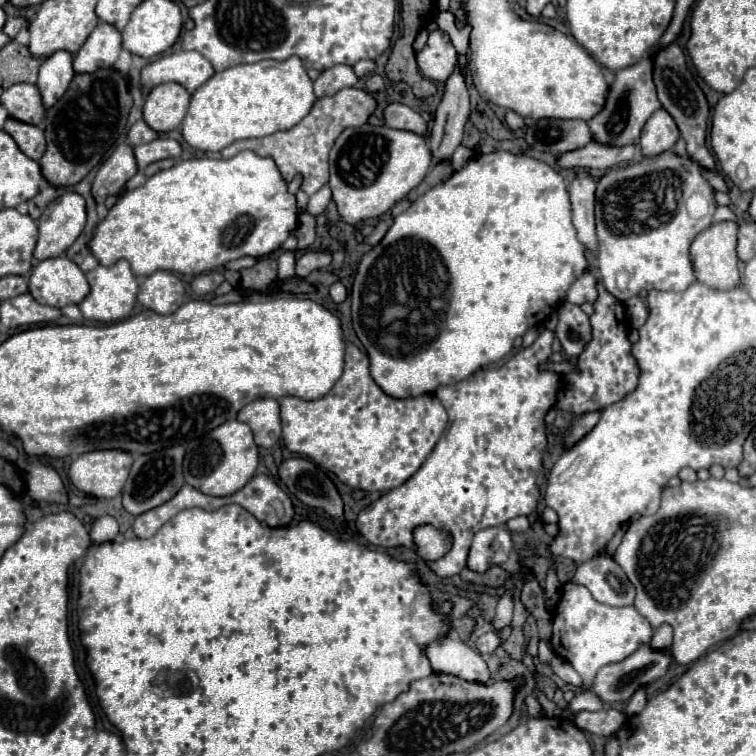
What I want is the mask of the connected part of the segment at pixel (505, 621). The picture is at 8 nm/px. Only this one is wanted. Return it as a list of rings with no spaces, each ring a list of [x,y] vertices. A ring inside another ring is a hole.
[[[505,593],[505,595],[499,599],[497,613],[495,613],[495,619],[493,619],[493,627],[495,627],[495,631],[503,631],[503,629],[511,623],[511,615],[513,615],[511,593]]]

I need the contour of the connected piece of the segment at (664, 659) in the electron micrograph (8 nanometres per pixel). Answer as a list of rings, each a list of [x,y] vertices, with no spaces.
[[[643,645],[633,655],[629,655],[627,659],[623,659],[619,663],[613,663],[613,665],[601,667],[599,673],[595,675],[593,685],[587,691],[593,691],[603,703],[629,701],[629,697],[635,693],[635,689],[639,689],[641,685],[649,685],[655,679],[659,679],[667,671],[669,661],[671,661],[669,651],[653,651],[653,649],[649,649],[649,645]]]

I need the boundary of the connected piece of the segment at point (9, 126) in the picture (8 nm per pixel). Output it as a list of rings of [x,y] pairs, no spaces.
[[[15,119],[5,121],[5,131],[15,139],[17,147],[31,159],[39,161],[45,153],[45,137],[43,131],[35,125],[27,125]]]

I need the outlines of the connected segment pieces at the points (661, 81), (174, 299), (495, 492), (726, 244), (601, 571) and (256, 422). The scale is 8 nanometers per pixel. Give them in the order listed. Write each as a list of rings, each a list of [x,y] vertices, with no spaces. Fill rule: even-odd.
[[[671,43],[671,45],[657,49],[651,55],[651,59],[653,59],[653,83],[657,87],[657,97],[661,101],[661,107],[675,119],[675,123],[681,131],[681,137],[687,143],[689,157],[693,157],[699,165],[703,165],[707,169],[715,169],[715,159],[711,157],[711,153],[705,147],[709,105],[707,105],[707,99],[705,99],[701,87],[697,85],[695,77],[687,69],[687,61],[685,61],[683,51],[679,49],[677,43]]]
[[[157,271],[149,275],[139,287],[137,301],[155,313],[167,315],[185,303],[185,289],[179,277],[169,271]]]
[[[543,329],[531,347],[513,355],[505,365],[479,369],[475,375],[455,385],[437,389],[437,397],[449,415],[449,427],[415,475],[411,475],[403,485],[373,501],[373,509],[369,505],[359,513],[357,529],[371,545],[385,549],[415,549],[413,531],[421,525],[433,525],[451,535],[451,549],[441,559],[429,561],[427,565],[437,577],[451,577],[463,571],[471,539],[479,529],[503,525],[511,517],[533,513],[539,501],[539,491],[535,491],[535,477],[541,471],[543,451],[547,445],[543,415],[555,405],[555,395],[561,387],[561,377],[557,373],[543,373],[537,369],[537,365],[549,357],[551,341],[553,331]]]
[[[719,221],[711,223],[707,229],[703,229],[693,241],[691,241],[691,263],[695,269],[695,277],[699,283],[709,285],[713,289],[733,289],[739,283],[739,271],[737,271],[737,229],[739,225],[735,221]]]
[[[601,553],[577,565],[577,571],[569,581],[587,587],[591,595],[605,605],[623,607],[633,605],[635,599],[635,587],[627,579],[623,569],[615,563],[615,559],[607,553]]]
[[[255,399],[247,403],[239,411],[237,419],[253,429],[259,447],[273,447],[281,437],[279,403],[275,399]]]

